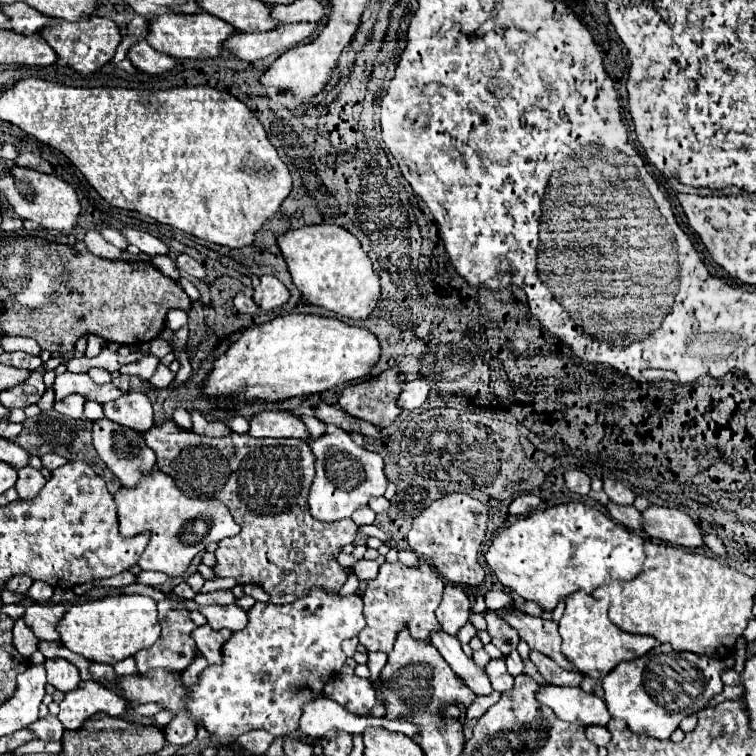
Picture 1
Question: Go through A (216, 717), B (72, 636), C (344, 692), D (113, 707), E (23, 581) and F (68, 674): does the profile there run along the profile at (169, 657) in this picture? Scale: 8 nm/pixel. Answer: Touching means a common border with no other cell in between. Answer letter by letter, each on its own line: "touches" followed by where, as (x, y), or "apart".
A: touches (160, 667)
B: touches (159, 634)
C: apart
D: apart
E: apart
F: apart

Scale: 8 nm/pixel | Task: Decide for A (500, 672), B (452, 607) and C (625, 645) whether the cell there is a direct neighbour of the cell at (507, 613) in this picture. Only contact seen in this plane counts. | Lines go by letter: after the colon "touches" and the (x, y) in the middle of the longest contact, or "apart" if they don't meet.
A: apart
B: apart
C: touches (561, 648)

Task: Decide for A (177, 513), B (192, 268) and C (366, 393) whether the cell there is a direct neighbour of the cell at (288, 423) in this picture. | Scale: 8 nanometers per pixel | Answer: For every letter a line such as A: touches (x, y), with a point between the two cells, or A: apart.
A: apart
B: apart
C: apart

